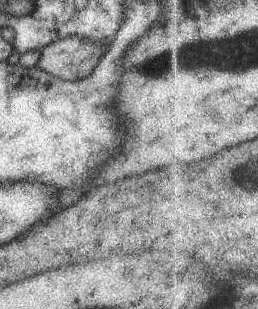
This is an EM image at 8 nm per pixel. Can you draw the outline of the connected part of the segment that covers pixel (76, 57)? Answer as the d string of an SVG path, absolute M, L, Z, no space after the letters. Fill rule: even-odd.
M65 36L48 44L41 52L36 67L66 81L78 81L89 76L107 52L101 42Z

